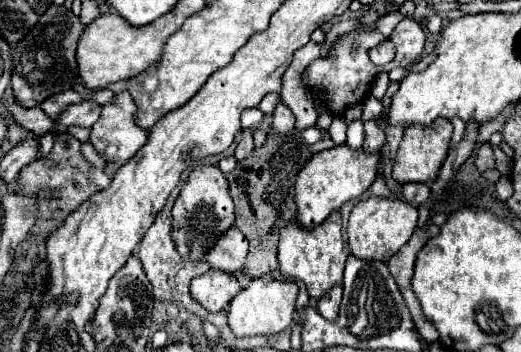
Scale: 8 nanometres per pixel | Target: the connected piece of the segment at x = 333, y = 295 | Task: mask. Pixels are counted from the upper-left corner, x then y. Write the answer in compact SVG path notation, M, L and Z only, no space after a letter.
M335 286L327 292L327 296L323 296L323 300L319 300L317 310L325 320L335 320L335 316L339 314L339 304L341 304L341 296L343 296L343 288Z

